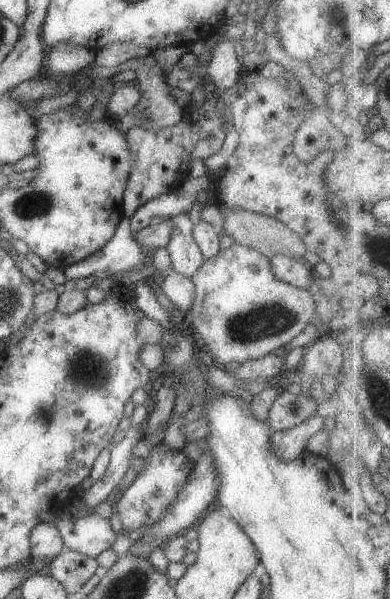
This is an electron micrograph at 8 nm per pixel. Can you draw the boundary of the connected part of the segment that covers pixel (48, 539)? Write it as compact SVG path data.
M38 522L30 532L31 557L52 561L66 547L55 524Z

